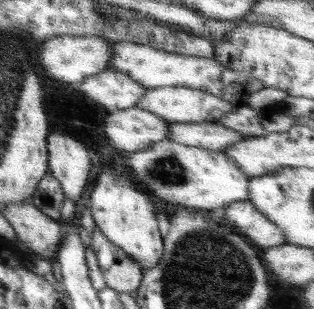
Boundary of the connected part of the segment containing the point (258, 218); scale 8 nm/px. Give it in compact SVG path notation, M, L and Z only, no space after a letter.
M238 200L234 206L230 204L224 216L226 222L222 224L226 224L226 228L242 232L242 236L250 238L260 248L284 245L287 242L282 230L248 200Z

